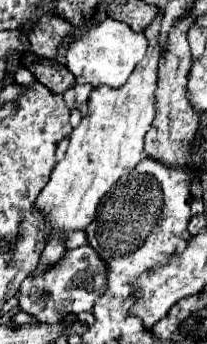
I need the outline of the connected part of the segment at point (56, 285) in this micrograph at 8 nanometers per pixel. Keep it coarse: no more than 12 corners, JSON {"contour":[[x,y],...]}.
{"contour":[[89,246],[67,250],[17,300],[39,322],[89,312],[107,268]]}

